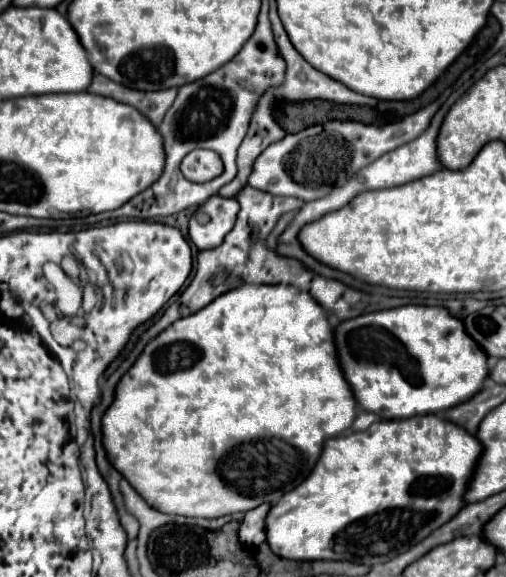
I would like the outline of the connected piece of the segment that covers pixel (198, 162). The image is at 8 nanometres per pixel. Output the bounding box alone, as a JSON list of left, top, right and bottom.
[181,151,223,181]

